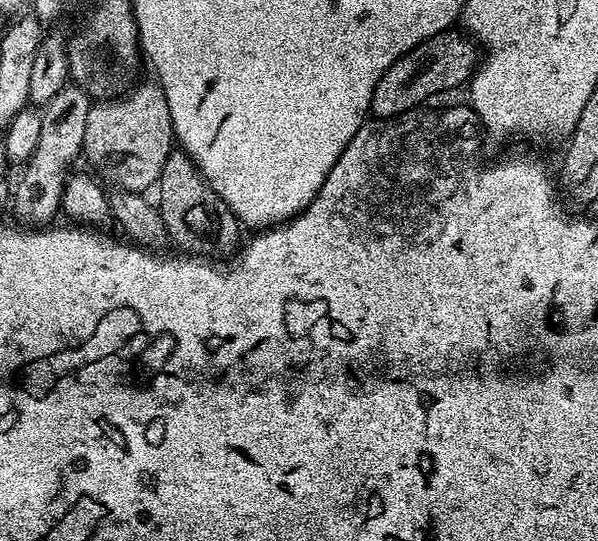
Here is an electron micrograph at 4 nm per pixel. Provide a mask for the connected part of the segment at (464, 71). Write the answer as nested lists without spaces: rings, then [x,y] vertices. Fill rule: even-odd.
[[[449,30],[438,36],[431,36],[429,40],[406,53],[398,62],[391,64],[386,74],[382,74],[372,95],[371,115],[381,121],[406,116],[427,105],[424,103],[439,92],[448,92],[451,88],[462,87],[463,84],[465,87],[478,67],[478,48],[467,35],[457,32]]]

